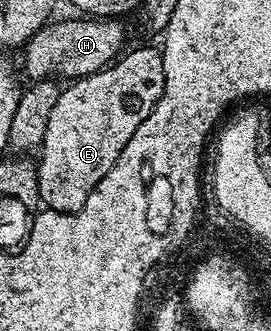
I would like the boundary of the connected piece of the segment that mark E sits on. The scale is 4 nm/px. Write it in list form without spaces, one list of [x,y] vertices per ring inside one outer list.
[[[127,51],[109,68],[75,79],[62,88],[56,106],[52,106],[52,118],[48,118],[48,130],[42,139],[40,155],[42,161],[37,161],[38,194],[41,203],[52,212],[75,212],[88,202],[88,194],[112,170],[116,158],[120,158],[120,150],[128,146],[128,138],[148,118],[148,114],[156,106],[156,102],[164,94],[164,62],[161,51],[130,52]]]

